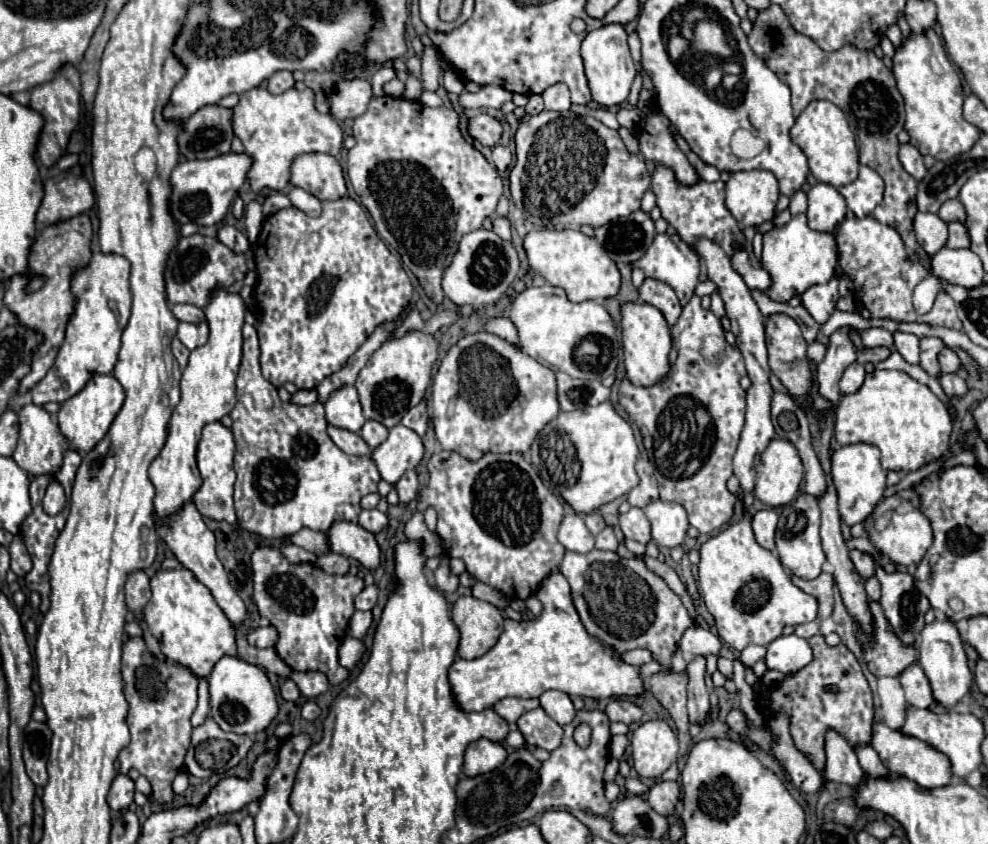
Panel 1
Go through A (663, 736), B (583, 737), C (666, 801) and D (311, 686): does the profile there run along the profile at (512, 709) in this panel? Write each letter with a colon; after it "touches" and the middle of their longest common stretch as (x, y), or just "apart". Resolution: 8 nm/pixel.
A: apart
B: apart
C: apart
D: apart

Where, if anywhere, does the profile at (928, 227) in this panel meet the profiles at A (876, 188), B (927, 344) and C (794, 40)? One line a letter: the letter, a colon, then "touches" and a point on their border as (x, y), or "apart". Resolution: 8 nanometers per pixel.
A: apart
B: apart
C: touches (915, 237)

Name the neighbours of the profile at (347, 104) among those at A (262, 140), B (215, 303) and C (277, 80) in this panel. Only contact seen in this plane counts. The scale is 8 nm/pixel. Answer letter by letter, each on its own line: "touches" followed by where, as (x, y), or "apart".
A: touches (335, 119)
B: apart
C: apart

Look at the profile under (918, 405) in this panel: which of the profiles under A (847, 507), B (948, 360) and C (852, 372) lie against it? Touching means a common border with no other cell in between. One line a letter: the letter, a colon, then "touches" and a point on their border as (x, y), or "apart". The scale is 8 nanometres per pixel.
A: touches (864, 442)
B: apart
C: touches (859, 388)

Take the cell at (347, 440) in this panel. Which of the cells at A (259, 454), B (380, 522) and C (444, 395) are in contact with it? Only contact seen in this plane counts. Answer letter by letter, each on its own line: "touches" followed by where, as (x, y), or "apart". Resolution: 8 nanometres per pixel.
A: touches (341, 448)
B: apart
C: apart

